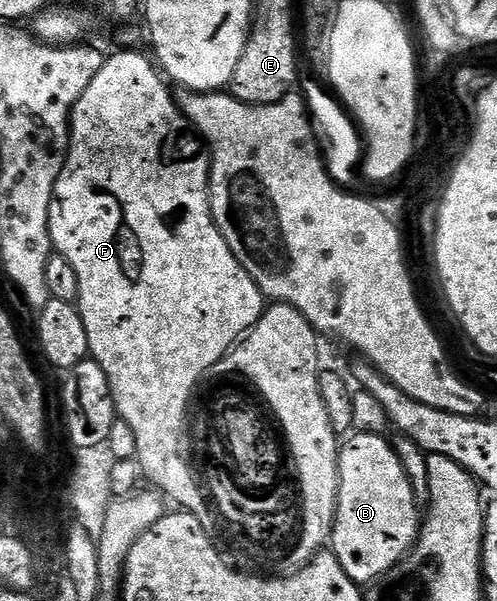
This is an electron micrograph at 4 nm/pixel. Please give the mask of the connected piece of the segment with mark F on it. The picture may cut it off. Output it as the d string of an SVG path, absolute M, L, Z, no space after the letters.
M139 51L119 52L123 53L115 53L104 60L101 71L97 71L93 83L85 87L85 95L81 95L71 113L71 146L67 148L67 161L63 164L63 170L55 184L55 197L51 201L49 211L51 243L54 252L69 259L69 263L73 263L73 271L77 271L79 284L77 308L85 323L85 331L89 335L89 357L90 360L97 362L109 379L118 420L129 423L129 427L133 427L133 435L137 435L135 455L142 476L144 478L147 476L156 485L152 486L168 502L176 501L179 504L176 506L180 510L202 518L205 493L201 488L200 478L197 473L195 475L193 471L195 469L189 464L188 454L183 454L183 420L187 417L187 400L190 399L191 392L192 395L196 392L205 371L231 352L241 338L256 325L259 316L263 314L265 298L257 283L253 283L253 279L245 271L245 267L241 267L229 243L225 243L221 231L215 225L215 220L211 218L209 161L205 156L205 145L193 132L191 122L179 110L179 102L173 93L171 97L164 74L148 54L147 58L143 53L135 53Z

